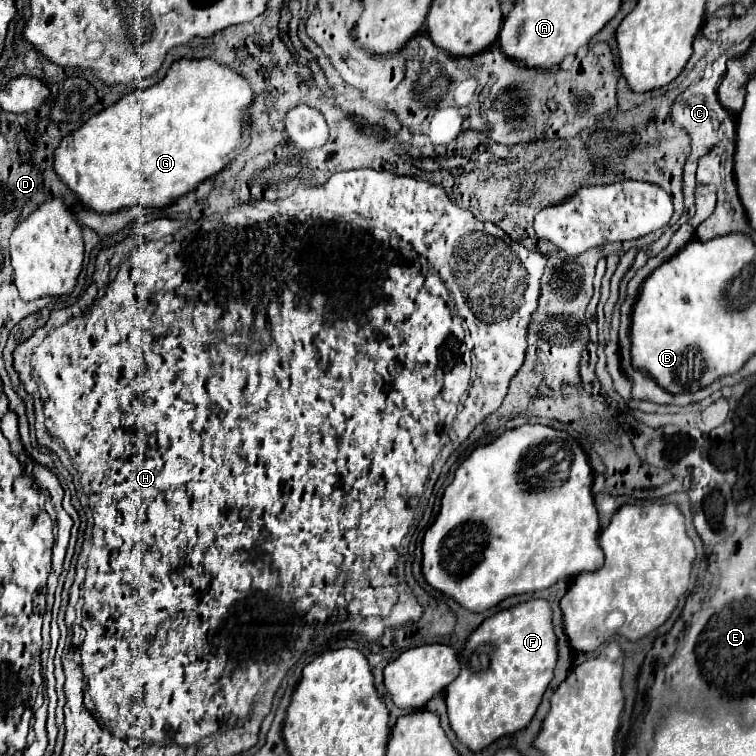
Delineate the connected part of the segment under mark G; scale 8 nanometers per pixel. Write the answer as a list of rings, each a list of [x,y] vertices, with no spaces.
[[[179,59],[161,83],[123,95],[117,103],[95,113],[75,129],[71,143],[61,143],[55,149],[55,171],[81,203],[97,213],[113,213],[131,205],[167,207],[197,189],[199,183],[223,171],[245,149],[251,103],[253,93],[249,83],[233,69],[209,59]]]

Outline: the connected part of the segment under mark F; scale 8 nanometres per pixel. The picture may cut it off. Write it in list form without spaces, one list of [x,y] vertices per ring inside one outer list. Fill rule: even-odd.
[[[533,599],[487,617],[459,653],[461,673],[445,689],[447,715],[457,739],[471,751],[481,751],[499,737],[525,729],[553,679],[555,661],[557,639],[545,599]]]

